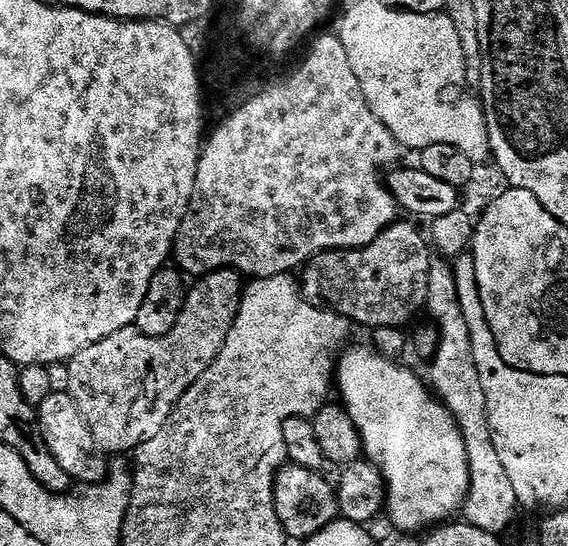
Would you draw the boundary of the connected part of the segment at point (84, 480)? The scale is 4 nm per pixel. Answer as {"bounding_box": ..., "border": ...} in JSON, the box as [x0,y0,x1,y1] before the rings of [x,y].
{"bounding_box":[37,391,110,484],"border":[[[60,391],[48,396],[37,406],[37,428],[47,449],[58,460],[59,466],[73,479],[73,482],[85,484],[101,484],[110,471],[107,458],[101,453],[93,438],[84,416],[78,411],[67,392]]]}

